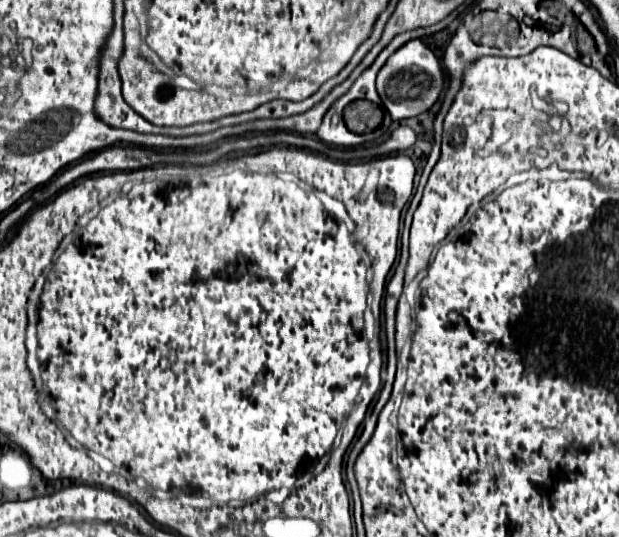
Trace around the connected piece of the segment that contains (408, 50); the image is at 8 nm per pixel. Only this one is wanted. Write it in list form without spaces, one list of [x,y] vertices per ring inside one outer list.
[[[412,39],[404,43],[400,49],[396,49],[376,77],[376,89],[382,99],[382,105],[396,121],[416,117],[428,111],[436,103],[442,91],[442,85],[444,85],[444,73],[442,73],[440,61],[420,39]]]

